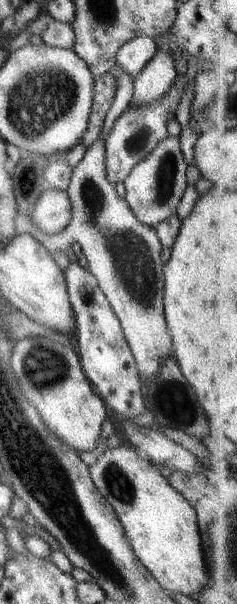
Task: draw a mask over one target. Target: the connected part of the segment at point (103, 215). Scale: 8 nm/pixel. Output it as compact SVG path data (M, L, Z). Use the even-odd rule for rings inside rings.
M105 136L99 138L86 149L83 158L72 168L70 183L66 190L71 200L71 222L61 232L46 235L45 232L32 232L51 254L57 251L67 253L70 247L82 252L86 257L88 269L95 276L103 294L107 297L113 312L117 315L125 340L136 360L137 370L146 388L151 378L159 372L161 362L171 355L172 338L164 317L164 264L161 262L161 243L154 227L141 224L131 212L124 199L117 194L114 186L107 182L105 172Z

